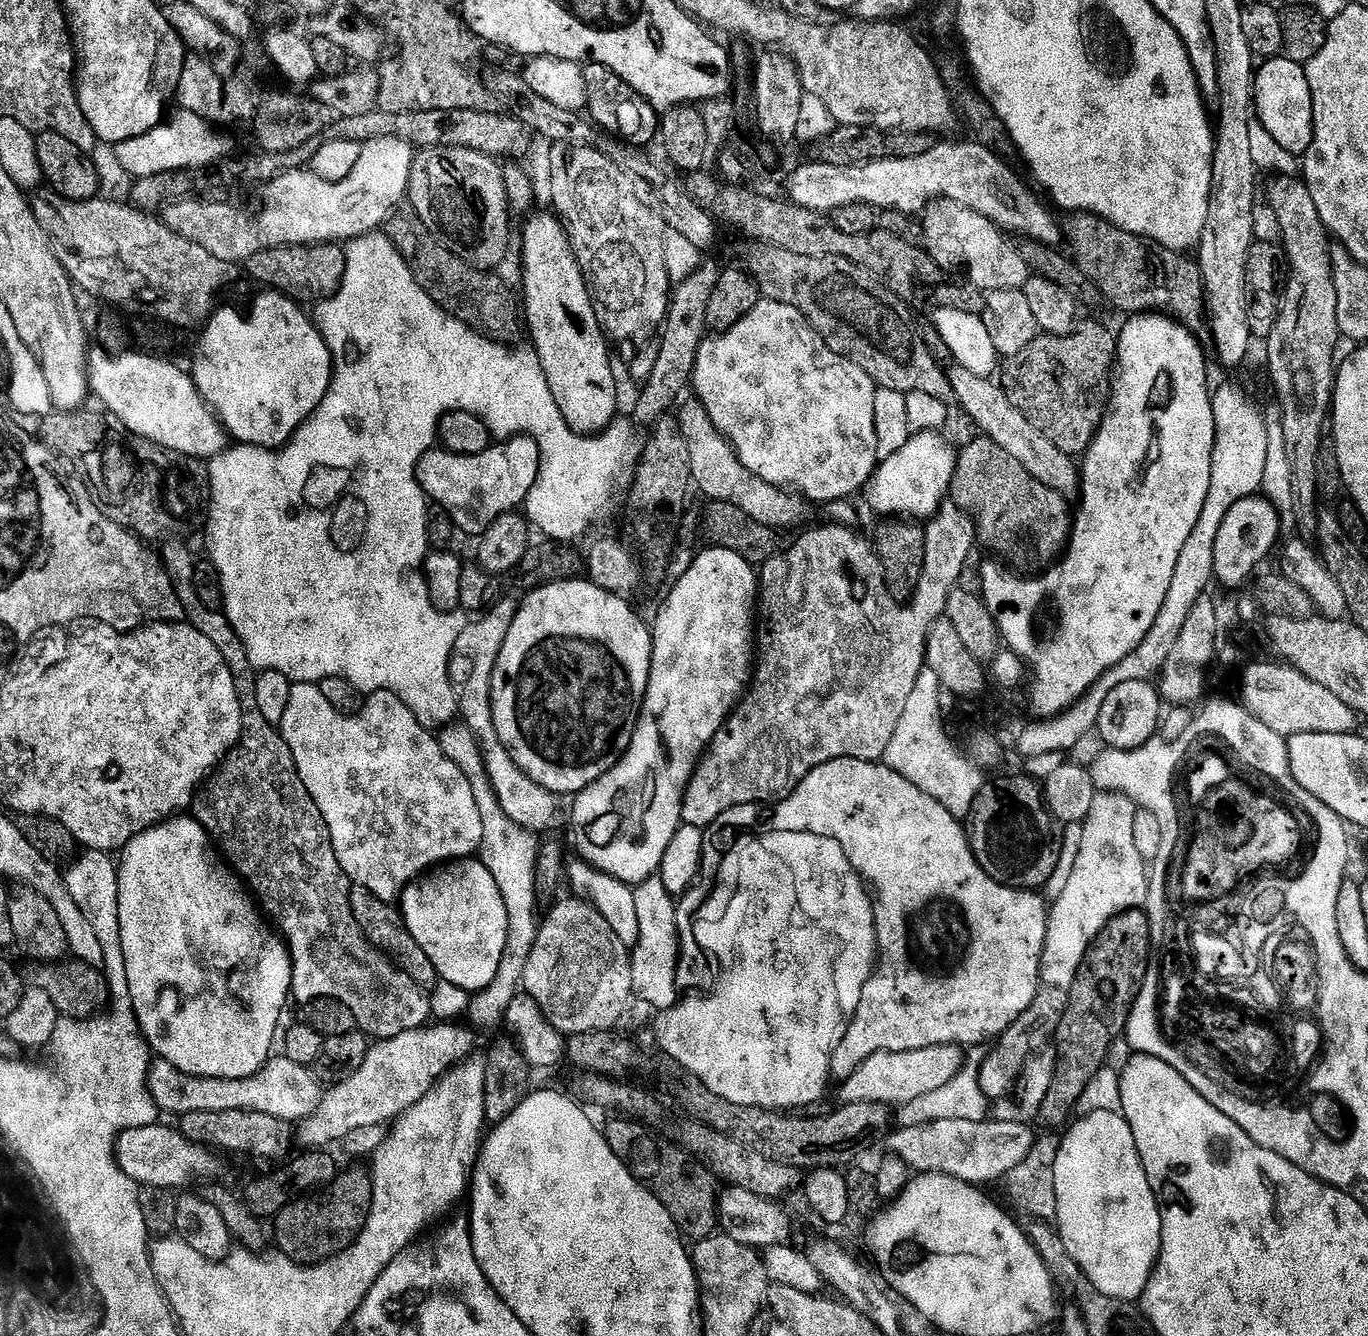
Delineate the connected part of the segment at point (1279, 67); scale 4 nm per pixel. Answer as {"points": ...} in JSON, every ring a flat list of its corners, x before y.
{"points":[[1287,58,1268,60,1254,72,1254,112,1259,123,1283,148,1296,150,1312,140,1312,95,1304,64]]}

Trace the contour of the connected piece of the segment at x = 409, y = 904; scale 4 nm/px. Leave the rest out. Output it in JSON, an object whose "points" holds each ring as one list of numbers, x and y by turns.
{"points":[[456,862,448,866,448,878,442,878,440,888,432,882,424,884,424,888,418,888,418,878,413,879,400,900,400,908,404,911,403,926,433,960,441,981,463,988,469,994,476,994,487,989,484,987,501,971,504,948,508,941,508,914,506,901,500,897,501,885,492,880,484,865,480,862,464,863,468,862]]}

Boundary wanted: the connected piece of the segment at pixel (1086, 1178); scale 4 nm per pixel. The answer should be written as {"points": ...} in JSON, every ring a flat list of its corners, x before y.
{"points":[[1134,1134,1112,1138,1116,1156,1056,1156,1052,1178,1058,1231,1086,1278,1112,1300,1139,1301,1160,1254,1160,1205,1144,1173]]}

